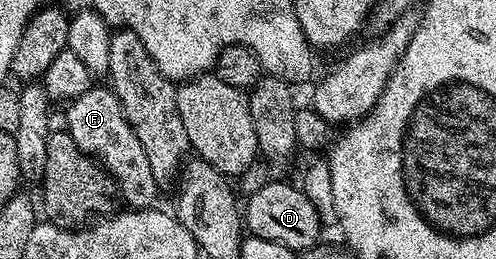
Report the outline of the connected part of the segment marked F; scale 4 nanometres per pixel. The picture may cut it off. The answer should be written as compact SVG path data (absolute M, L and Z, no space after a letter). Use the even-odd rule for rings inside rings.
M92 87L67 106L67 132L96 163L105 170L108 177L117 186L117 193L123 196L124 206L132 210L150 209L161 193L157 179L153 179L153 170L149 168L149 158L145 155L145 147L141 147L141 139L129 127L129 119L125 119L121 103L110 88Z

